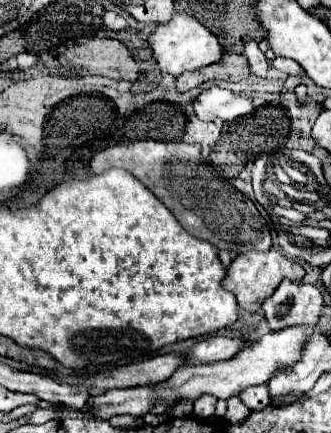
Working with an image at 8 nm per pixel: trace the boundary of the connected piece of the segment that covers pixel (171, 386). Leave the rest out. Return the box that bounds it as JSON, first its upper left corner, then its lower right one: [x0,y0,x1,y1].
[153,326,307,414]

